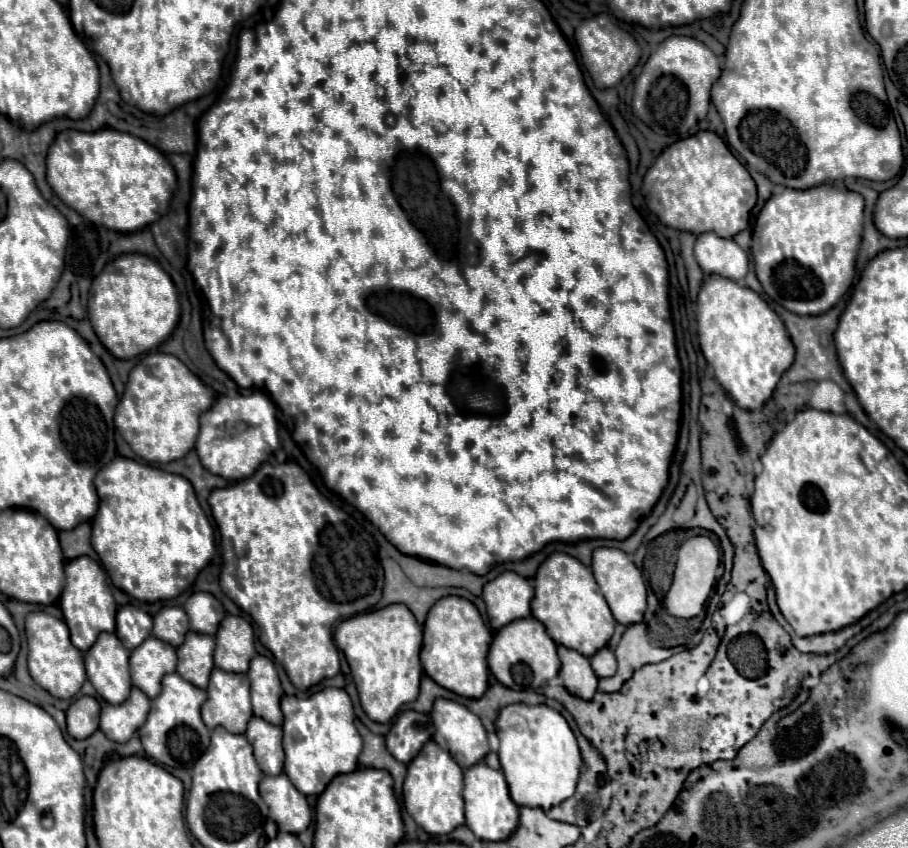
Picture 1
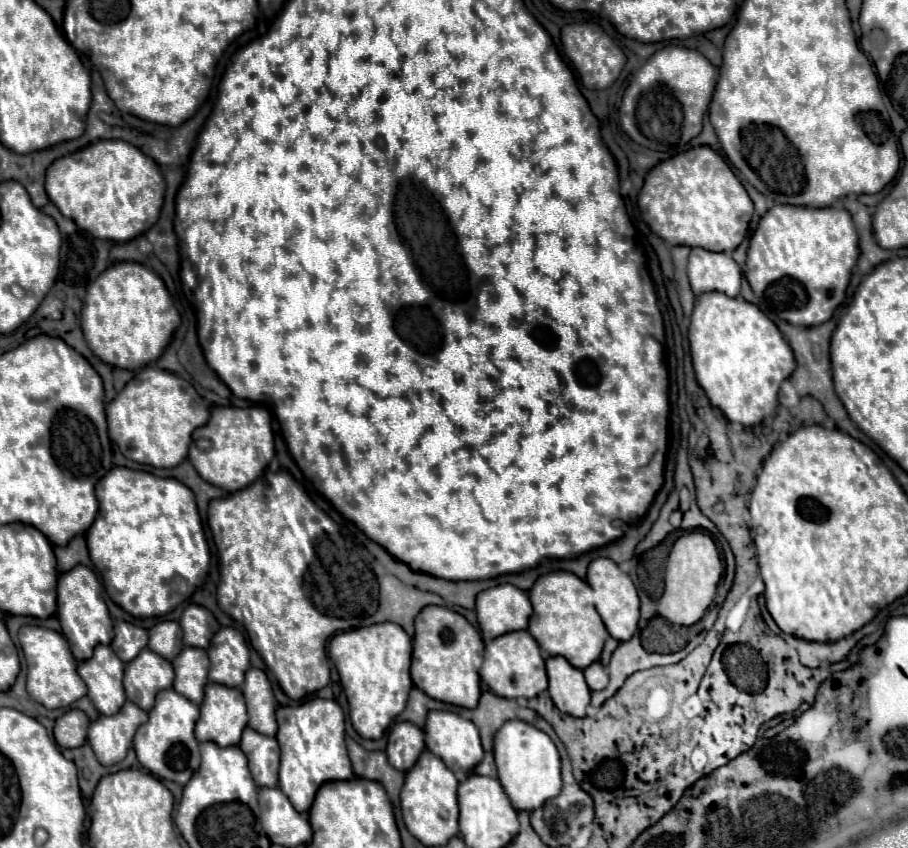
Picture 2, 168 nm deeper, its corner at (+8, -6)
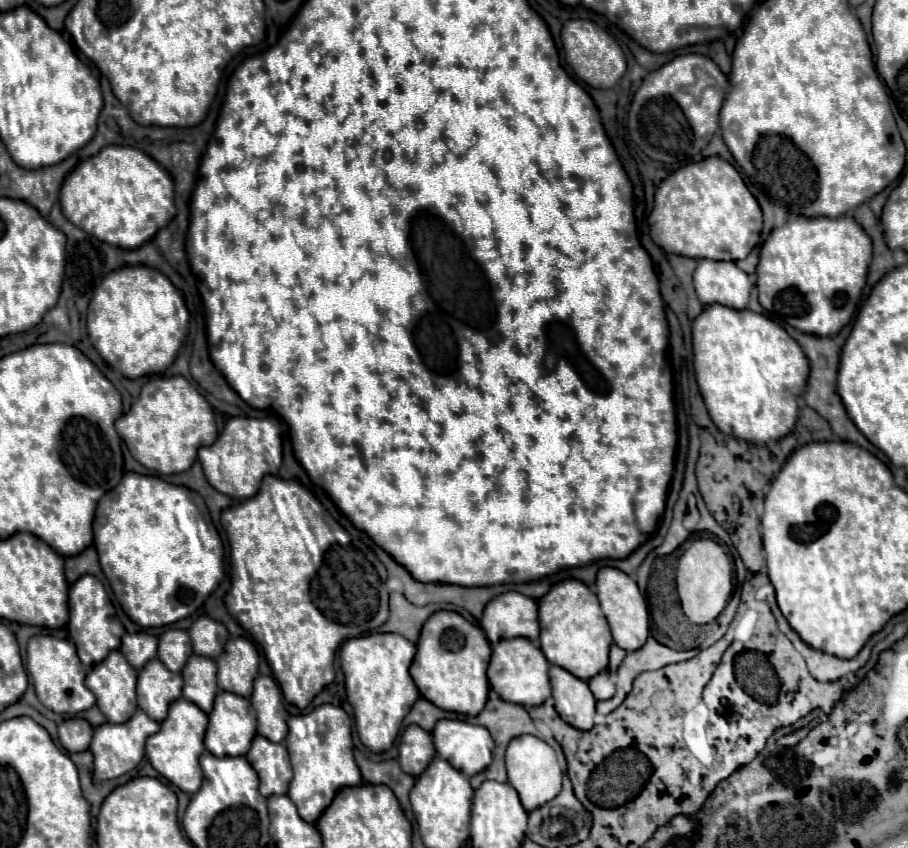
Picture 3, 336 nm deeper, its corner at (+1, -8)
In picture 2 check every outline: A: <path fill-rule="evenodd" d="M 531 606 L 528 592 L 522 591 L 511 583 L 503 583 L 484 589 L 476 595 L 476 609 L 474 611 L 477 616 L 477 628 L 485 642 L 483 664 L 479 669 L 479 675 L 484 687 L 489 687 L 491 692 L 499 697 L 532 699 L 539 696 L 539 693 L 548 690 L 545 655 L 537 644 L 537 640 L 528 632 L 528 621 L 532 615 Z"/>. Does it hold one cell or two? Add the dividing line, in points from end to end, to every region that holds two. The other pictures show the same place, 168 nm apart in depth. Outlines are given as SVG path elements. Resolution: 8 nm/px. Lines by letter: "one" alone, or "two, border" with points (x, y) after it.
A: two, border (527, 630), (519, 629), (505, 632), (485, 643)

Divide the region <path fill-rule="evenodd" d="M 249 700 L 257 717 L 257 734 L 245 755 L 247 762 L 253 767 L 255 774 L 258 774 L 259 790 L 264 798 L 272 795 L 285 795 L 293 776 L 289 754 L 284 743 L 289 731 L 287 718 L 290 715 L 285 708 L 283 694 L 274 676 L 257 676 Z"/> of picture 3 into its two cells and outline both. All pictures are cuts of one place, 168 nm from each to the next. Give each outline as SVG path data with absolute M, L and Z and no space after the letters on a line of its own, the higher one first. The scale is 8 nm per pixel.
M257 676L249 698L257 717L257 735L273 743L284 743L288 734L287 712L280 686L274 676Z
M256 734L245 756L258 774L259 790L264 798L287 794L293 771L285 743L273 743Z

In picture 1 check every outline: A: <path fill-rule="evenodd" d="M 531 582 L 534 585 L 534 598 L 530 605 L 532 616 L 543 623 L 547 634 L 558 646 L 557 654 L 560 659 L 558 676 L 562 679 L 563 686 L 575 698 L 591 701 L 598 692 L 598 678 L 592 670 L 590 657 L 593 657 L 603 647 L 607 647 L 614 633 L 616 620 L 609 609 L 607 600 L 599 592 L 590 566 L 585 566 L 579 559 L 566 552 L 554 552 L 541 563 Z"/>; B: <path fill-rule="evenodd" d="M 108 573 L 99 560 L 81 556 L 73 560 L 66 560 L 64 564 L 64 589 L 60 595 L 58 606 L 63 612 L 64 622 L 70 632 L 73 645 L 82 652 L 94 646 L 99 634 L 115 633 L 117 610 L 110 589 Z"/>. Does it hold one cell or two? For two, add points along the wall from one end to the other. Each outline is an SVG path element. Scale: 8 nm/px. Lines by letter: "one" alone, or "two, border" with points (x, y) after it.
A: two, border (558, 646), (570, 647), (589, 658)
B: one

